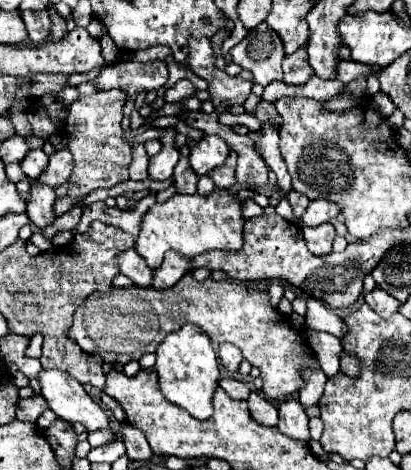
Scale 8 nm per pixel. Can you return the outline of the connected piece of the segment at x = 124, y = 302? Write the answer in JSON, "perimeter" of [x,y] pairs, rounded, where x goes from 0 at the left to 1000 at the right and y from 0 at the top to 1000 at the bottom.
{"perimeter":[[[467,583],[443,587],[428,609],[409,617],[380,617],[380,613],[273,613],[268,621],[229,621],[219,626],[190,655],[185,655],[185,681],[170,698],[175,723],[214,753],[243,753],[258,770],[273,774],[307,774],[316,766],[341,766],[350,753],[380,749],[384,732],[423,702],[438,702],[453,685],[467,685],[487,694],[521,732],[560,728],[579,736],[594,753],[594,762],[633,787],[633,804],[642,809],[642,843],[652,843],[657,855],[686,855],[720,838],[740,809],[730,800],[735,783],[749,783],[764,774],[764,753],[745,732],[740,706],[725,706],[710,698],[710,685],[701,672],[681,668],[676,655],[657,647],[657,630],[647,617],[603,617],[589,600],[526,600],[516,591],[501,591],[496,600],[477,600]]]}

